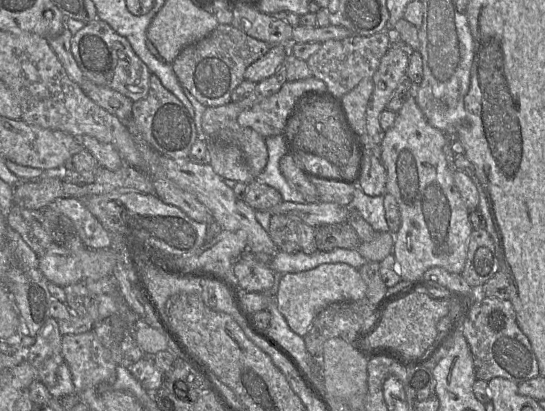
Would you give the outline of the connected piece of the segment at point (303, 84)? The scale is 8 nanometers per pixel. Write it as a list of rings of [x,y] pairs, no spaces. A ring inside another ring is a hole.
[[[314,76],[287,81],[277,93],[242,111],[237,117],[237,123],[255,130],[264,138],[281,135],[285,132],[286,119],[294,102],[302,93],[311,89],[327,91],[327,86]]]

